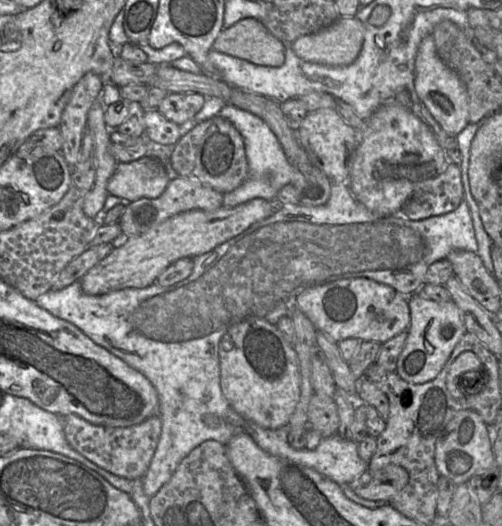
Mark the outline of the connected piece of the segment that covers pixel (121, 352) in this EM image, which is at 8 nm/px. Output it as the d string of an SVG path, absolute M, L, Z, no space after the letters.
M333 183L330 198L324 205L312 207L303 206L298 203L280 206L280 208L271 216L256 222L241 234L218 245L213 250L195 257L194 267L191 274L186 279L174 285L162 287L156 283L153 283L145 288L125 288L94 296L85 294L81 288L80 280L77 280L63 289L50 290L39 296L35 301L38 306L45 309L53 316L75 325L97 345L103 347L116 357L123 360L133 369L142 373L156 389L159 398L159 417L162 422L162 431L149 467L141 478L143 491L147 496L152 497L157 493L157 491L170 479L181 460L185 458L195 447L207 440L215 440L223 445L227 445L231 438L239 433L248 434L263 451L274 456L288 458L294 462L313 468L320 474L328 477L343 487L344 485L348 485L352 480L367 470L368 462L363 461L358 455L358 443L353 440L344 439L335 433L332 436L322 438L314 450L308 450L306 448L296 450L292 448L287 441L287 436L290 430L288 424L277 429L267 429L247 420L237 413L225 399L220 386L218 347L222 336L230 327L239 322L251 318L264 318L270 309L280 303L292 300L307 289L322 286L341 279L360 277L368 278L378 283L388 285L405 296L418 294L418 291L426 285L425 276L432 264L446 259L452 251L469 251L476 253L477 249L478 243L475 237L471 214L465 201L462 201L458 208L450 213L413 221L401 216L400 214L389 216L377 215L367 209L353 196L347 183Z

